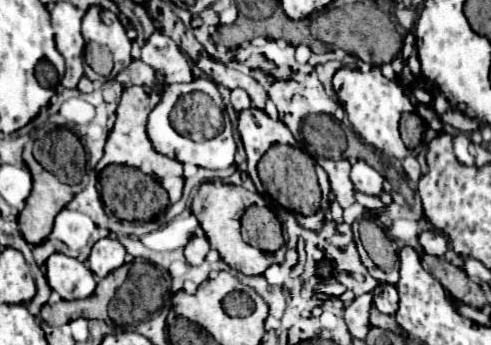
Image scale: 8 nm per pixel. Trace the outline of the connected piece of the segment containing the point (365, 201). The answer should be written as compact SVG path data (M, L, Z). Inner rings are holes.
M356 192L355 199L360 205L368 210L383 210L385 207L384 203L377 196L369 196L361 192Z

